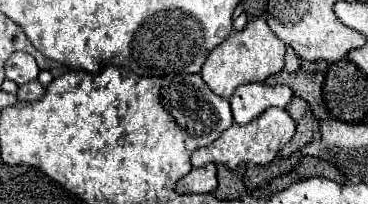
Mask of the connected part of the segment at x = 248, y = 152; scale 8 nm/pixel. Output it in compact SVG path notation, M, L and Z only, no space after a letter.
M268 108L256 120L252 120L244 126L232 124L218 140L214 140L212 144L208 144L204 148L198 148L192 154L192 166L224 164L226 168L234 170L240 162L252 162L252 164L258 164L258 166L270 164L278 156L280 148L294 136L294 130L296 130L296 124L294 124L294 120L290 118L290 114L286 110Z

